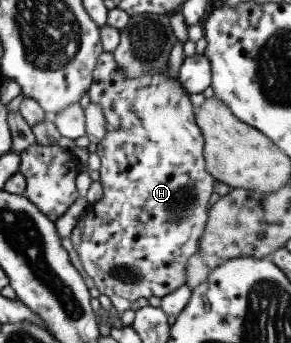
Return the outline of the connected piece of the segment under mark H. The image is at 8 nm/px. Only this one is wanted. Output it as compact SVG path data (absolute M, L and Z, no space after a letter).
M103 52L96 60L96 66L92 69L91 83L88 87L87 94L90 102L100 105L105 120L105 134L97 143L96 155L100 159L100 167L98 170L99 178L97 179L102 186L102 197L97 201L88 204L84 215L76 221L76 227L72 229L69 238L75 249L78 259L86 275L92 279L96 289L100 294L110 298L113 314L116 319L130 309L130 305L144 297L164 297L164 294L174 291L177 287L184 285L186 281L186 261L188 257L198 251L198 239L204 231L204 223L206 223L206 213L209 209L208 199L213 192L213 178L205 171L205 163L202 155L203 137L199 127L193 117L193 109L189 103L189 94L182 90L175 78L168 78L166 70L159 71L156 69L145 69L145 71L136 78L127 79L123 72L113 63L112 53Z

